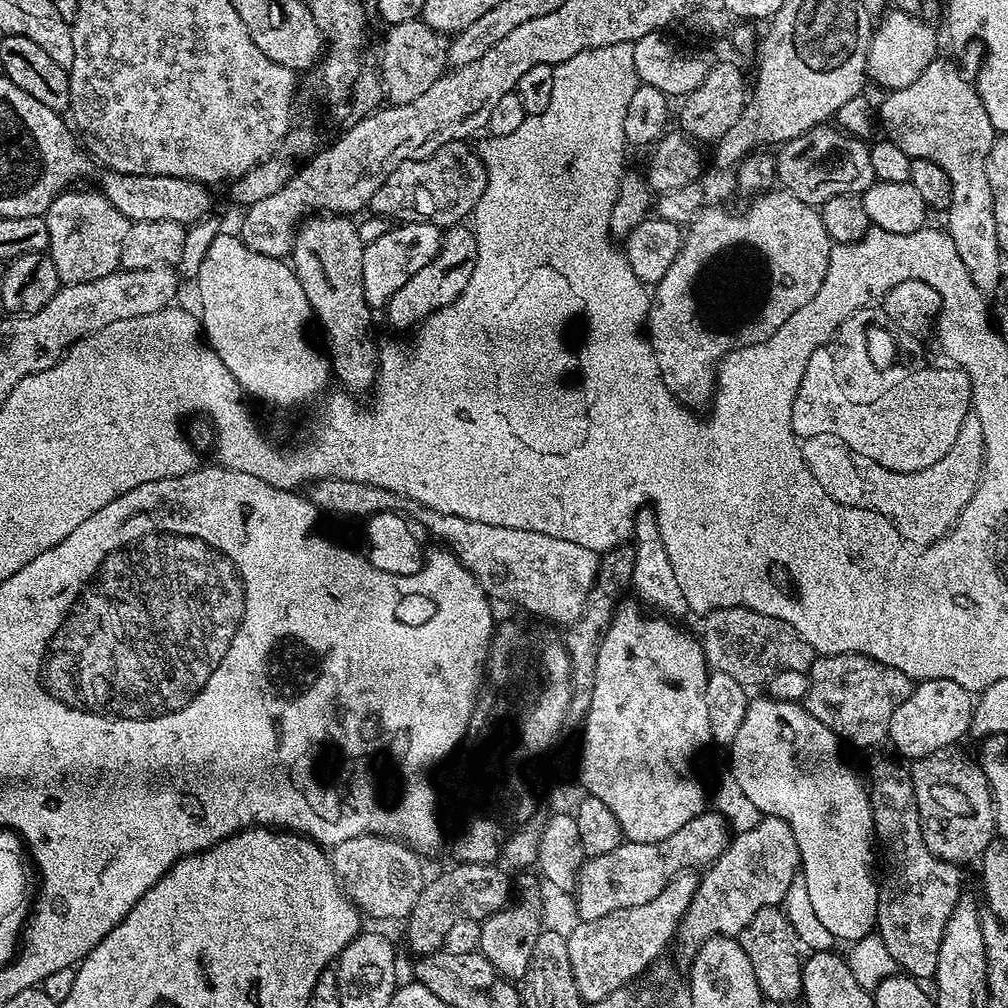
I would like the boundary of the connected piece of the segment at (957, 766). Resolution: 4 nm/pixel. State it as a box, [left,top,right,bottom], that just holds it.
[911,754,997,866]

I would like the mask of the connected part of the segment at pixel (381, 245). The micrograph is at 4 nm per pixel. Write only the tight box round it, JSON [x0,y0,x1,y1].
[362,222,441,306]

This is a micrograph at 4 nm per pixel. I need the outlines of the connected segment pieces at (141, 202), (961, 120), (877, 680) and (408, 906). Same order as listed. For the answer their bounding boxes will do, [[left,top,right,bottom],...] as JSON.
[[102,171,213,226],[878,60,1006,294],[806,656,913,748],[331,836,426,921]]

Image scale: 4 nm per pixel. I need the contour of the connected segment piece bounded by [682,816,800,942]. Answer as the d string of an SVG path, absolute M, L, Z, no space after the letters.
M764 816L752 830L739 833L705 872L708 873L699 879L692 905L682 921L683 931L688 931L696 942L714 935L736 938L763 908L783 905L790 884L800 872L798 842L794 842L785 820Z

